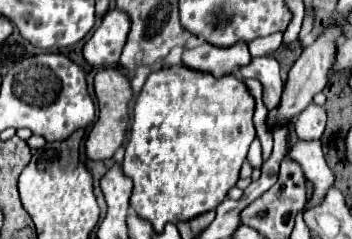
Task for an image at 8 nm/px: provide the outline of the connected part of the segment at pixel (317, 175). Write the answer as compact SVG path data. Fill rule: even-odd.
M298 141L290 149L290 157L300 163L300 167L304 169L304 175L314 183L314 197L306 205L306 207L312 207L312 203L316 203L316 199L324 199L324 191L334 185L334 175L324 161L322 145L320 141L312 141L312 143Z

